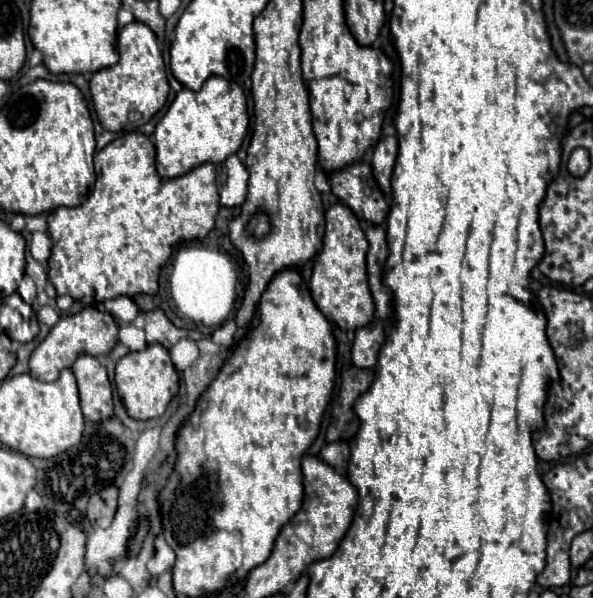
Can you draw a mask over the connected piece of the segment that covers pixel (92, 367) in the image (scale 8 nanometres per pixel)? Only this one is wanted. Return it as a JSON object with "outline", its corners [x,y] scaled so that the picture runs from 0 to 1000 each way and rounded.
{"outline":[[[140,592],[120,612],[126,632],[133,632],[133,666],[140,696],[153,706],[170,706],[191,696],[191,662],[180,619],[164,599]]]}

